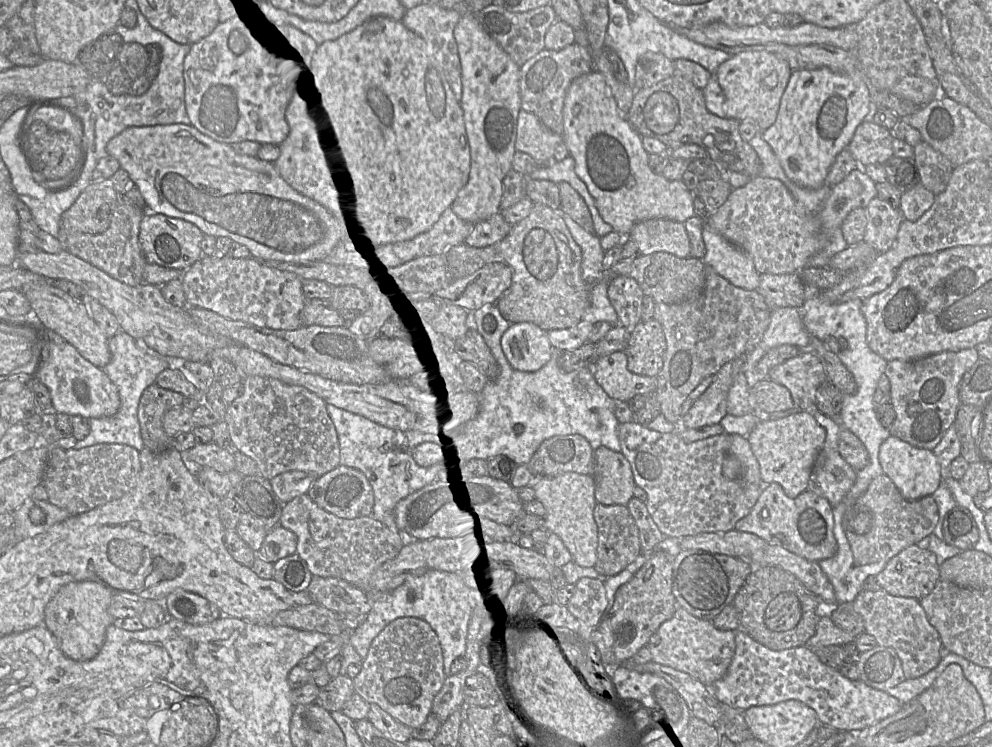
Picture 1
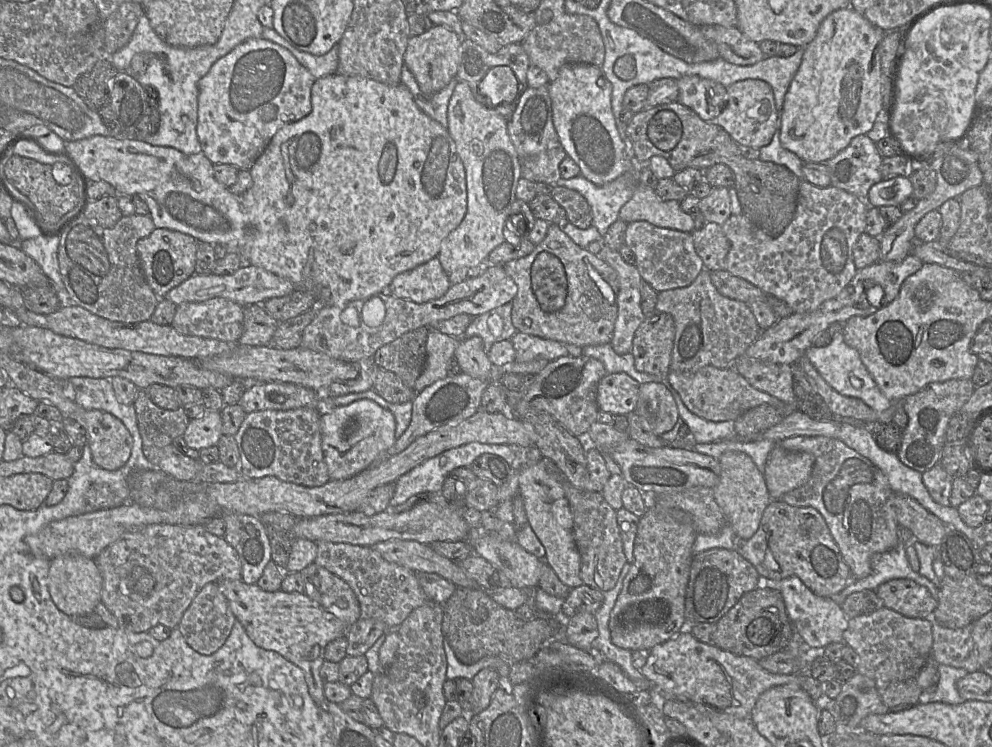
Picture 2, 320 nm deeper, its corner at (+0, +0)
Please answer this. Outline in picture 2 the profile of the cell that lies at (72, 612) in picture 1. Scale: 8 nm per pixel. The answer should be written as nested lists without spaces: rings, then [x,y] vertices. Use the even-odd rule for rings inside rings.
[[[76,553],[59,555],[51,560],[48,590],[57,608],[71,617],[89,615],[101,602],[103,579],[92,558]]]

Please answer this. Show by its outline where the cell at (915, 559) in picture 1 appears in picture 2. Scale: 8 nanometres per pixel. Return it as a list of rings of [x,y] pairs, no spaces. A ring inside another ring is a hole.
[[[893,579],[876,589],[884,606],[909,618],[932,618],[938,601],[924,586],[910,579]]]

